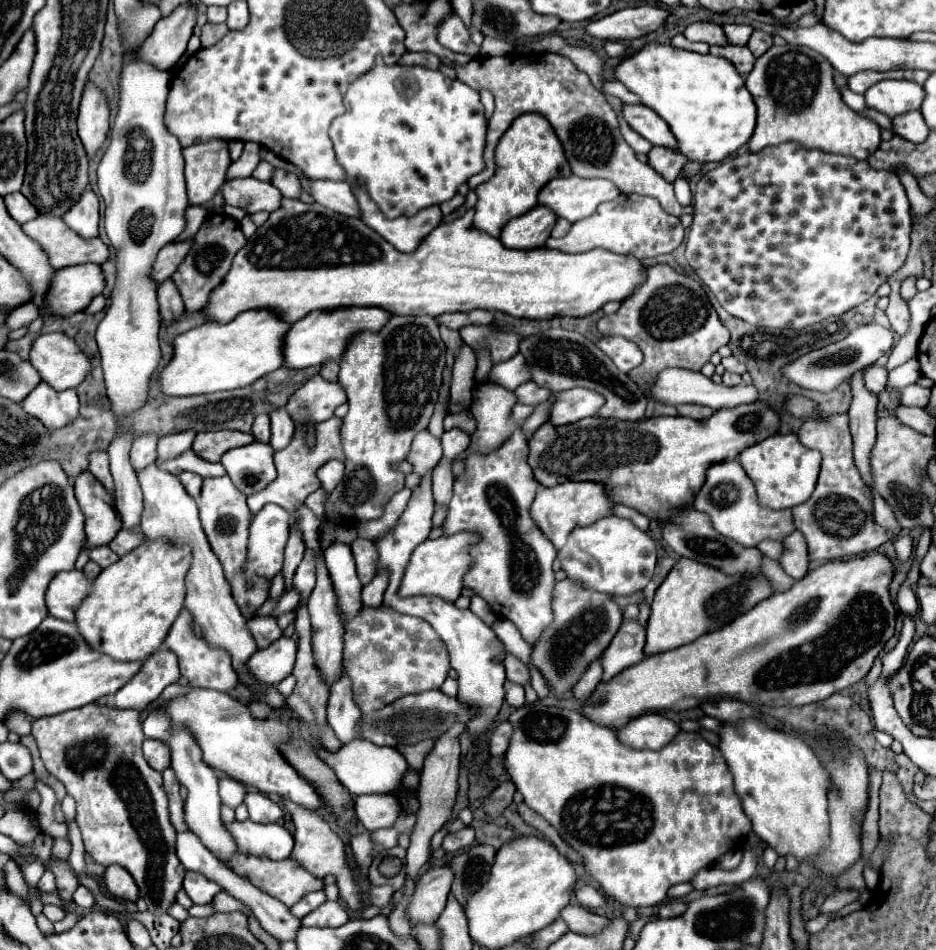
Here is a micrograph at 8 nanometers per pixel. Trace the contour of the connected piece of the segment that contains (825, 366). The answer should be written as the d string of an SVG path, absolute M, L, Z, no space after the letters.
M868 323L864 327L854 329L846 339L842 339L838 343L832 343L832 345L826 345L822 349L802 355L794 363L786 365L782 369L782 373L800 387L826 393L826 391L832 391L834 387L838 387L840 383L844 383L846 379L850 379L856 371L872 365L876 359L880 359L884 353L888 353L892 349L892 337L894 337L894 333L888 327Z

